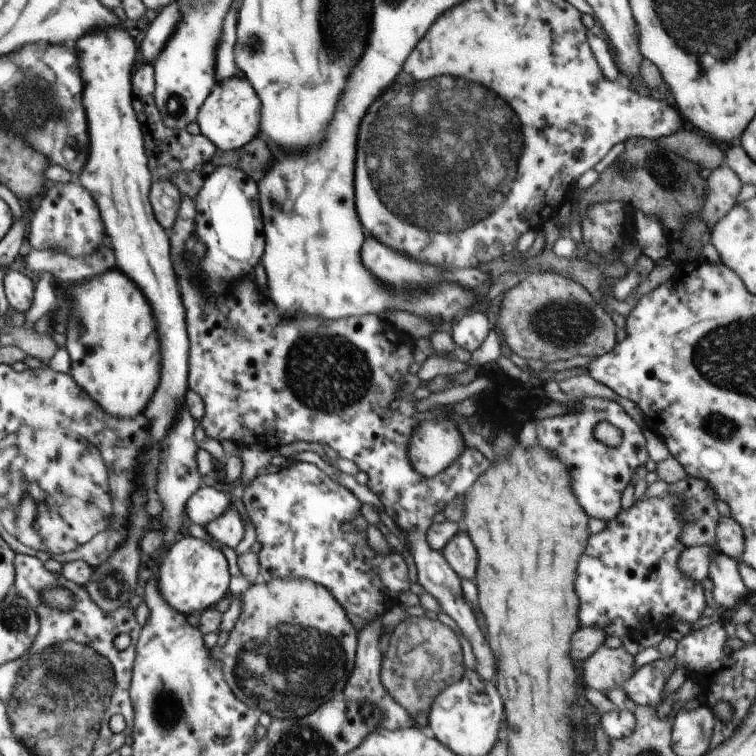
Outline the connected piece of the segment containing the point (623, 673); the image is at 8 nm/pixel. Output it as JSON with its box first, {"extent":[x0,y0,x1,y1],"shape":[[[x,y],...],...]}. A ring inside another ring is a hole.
{"extent":[584,645,636,694],"shape":[[[602,645],[586,662],[584,684],[606,694],[614,688],[622,688],[636,671],[634,657],[625,647],[611,649]]]}

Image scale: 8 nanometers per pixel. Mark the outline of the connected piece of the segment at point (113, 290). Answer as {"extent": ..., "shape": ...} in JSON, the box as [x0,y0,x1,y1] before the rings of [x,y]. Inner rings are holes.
{"extent":[65,268,161,418],"shape":[[[118,268],[80,283],[66,285],[66,291],[69,291],[72,304],[65,333],[65,348],[71,358],[70,374],[105,413],[132,418],[144,412],[161,377],[161,344],[157,337],[157,322],[148,299],[131,278],[128,280],[128,276],[122,276]]]}

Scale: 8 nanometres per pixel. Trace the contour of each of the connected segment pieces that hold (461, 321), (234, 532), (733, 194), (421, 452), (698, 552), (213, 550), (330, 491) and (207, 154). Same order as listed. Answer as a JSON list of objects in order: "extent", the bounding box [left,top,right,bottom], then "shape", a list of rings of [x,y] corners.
[{"extent":[451,311,490,353],"shape":[[[474,311],[460,316],[453,322],[451,337],[460,348],[475,353],[488,334],[490,334],[490,320],[485,312]]]},{"extent":[203,504,244,548],"shape":[[[230,504],[230,508],[218,518],[203,527],[214,542],[222,542],[230,548],[236,548],[237,544],[244,538],[244,524],[236,508]]]},{"extent":[699,165,742,227],"shape":[[[728,165],[712,170],[704,187],[705,199],[699,217],[710,227],[714,226],[732,210],[742,186],[742,181]]]},{"extent":[407,419,467,476],"shape":[[[426,419],[411,434],[407,455],[420,476],[439,475],[467,448],[458,428],[439,426],[439,420]]]},{"extent":[677,545,716,584],"shape":[[[715,545],[684,548],[677,562],[680,572],[701,584],[704,578],[709,578],[711,558],[716,551]]]},{"extent":[157,537,230,616],"shape":[[[179,537],[169,548],[167,555],[161,560],[157,573],[157,585],[161,597],[175,611],[186,616],[199,614],[207,608],[212,608],[229,592],[230,572],[228,561],[222,550],[199,538]]]},{"extent":[239,461,410,632],"shape":[[[298,461],[290,468],[284,466],[276,475],[256,476],[242,488],[239,495],[255,526],[257,541],[262,546],[257,554],[260,563],[260,581],[265,583],[272,579],[292,577],[308,579],[324,586],[346,612],[347,618],[357,632],[365,623],[380,619],[382,614],[400,602],[398,596],[402,592],[410,590],[408,566],[400,553],[379,555],[373,551],[366,541],[366,529],[347,532],[342,530],[342,524],[352,522],[361,514],[362,503],[348,488],[332,480],[315,464]]]},{"extent":[132,63,217,181],"shape":[[[141,63],[139,69],[132,75],[132,106],[136,111],[140,128],[143,129],[143,141],[145,142],[146,154],[150,156],[148,164],[154,181],[170,181],[170,176],[178,170],[194,170],[196,166],[202,174],[202,166],[211,163],[217,146],[206,138],[206,136],[190,134],[186,129],[173,129],[166,126],[162,115],[156,106],[153,92],[155,91],[155,68],[152,63]]]}]

